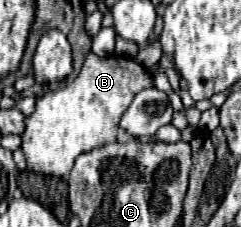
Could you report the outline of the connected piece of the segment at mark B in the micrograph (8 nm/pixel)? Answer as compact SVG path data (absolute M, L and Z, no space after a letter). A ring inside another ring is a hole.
M89 53L81 73L55 91L41 95L37 99L35 113L25 119L27 129L23 133L21 149L27 157L27 165L41 175L67 178L73 169L73 161L81 153L117 141L121 115L127 111L133 97L151 85L151 73L135 59L117 55L99 57Z

